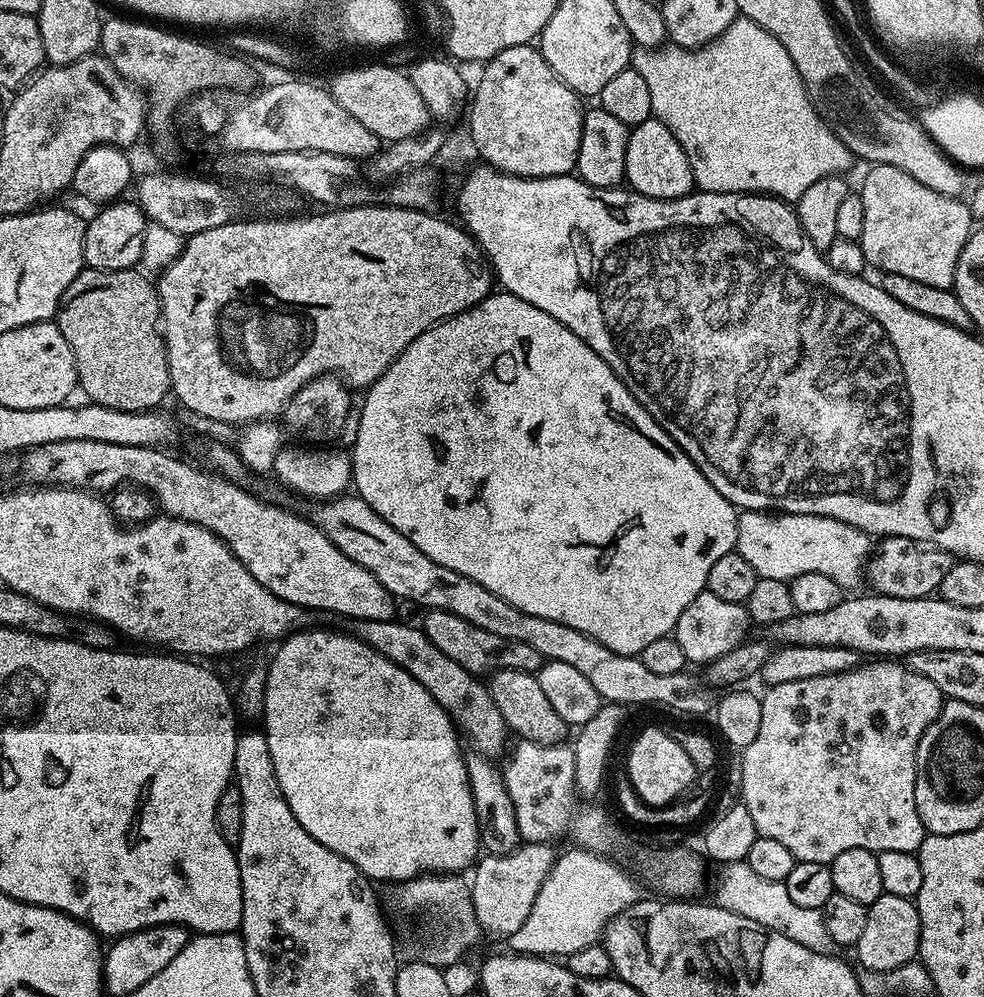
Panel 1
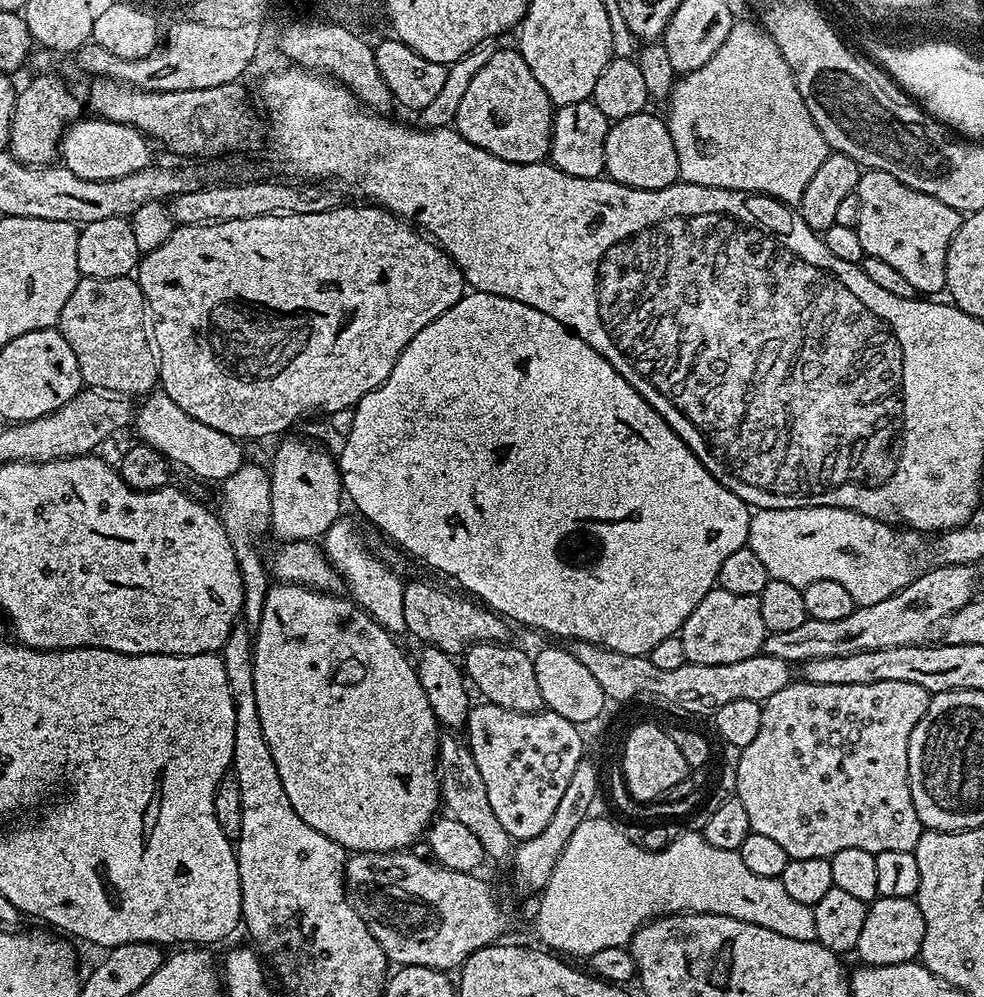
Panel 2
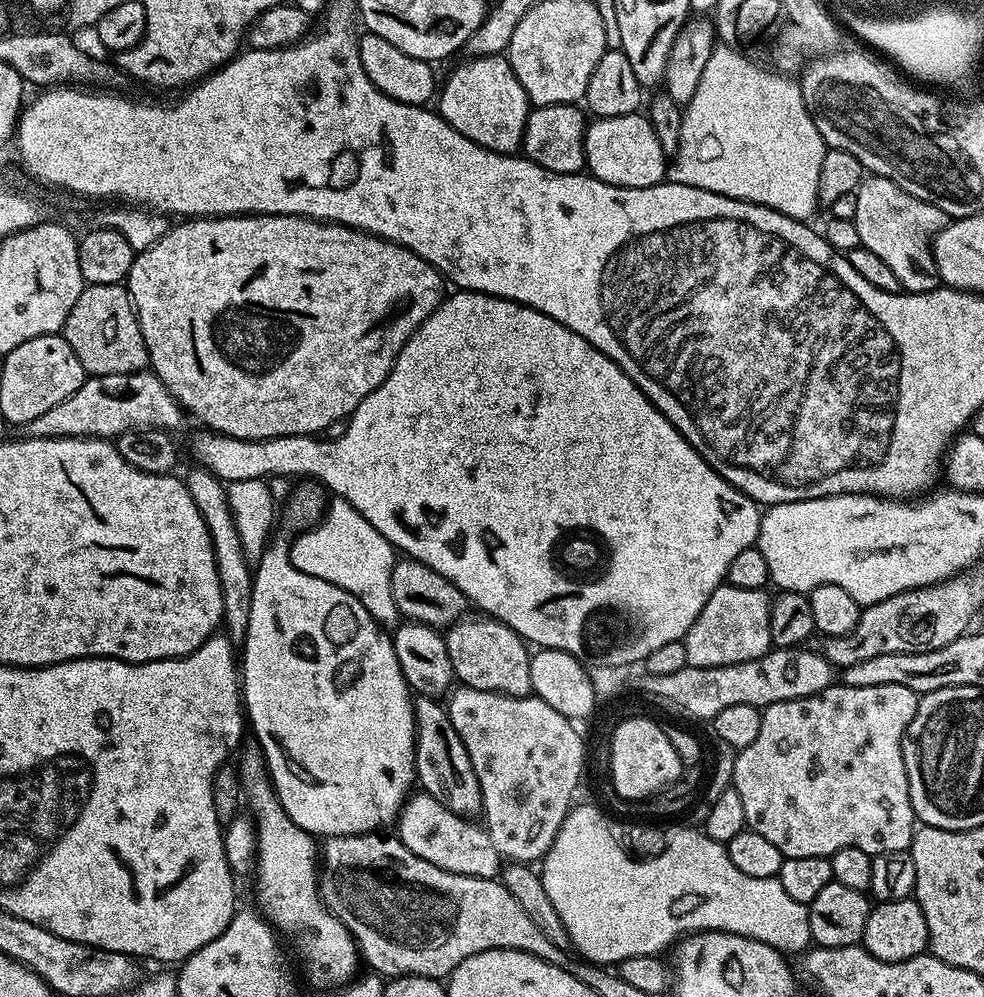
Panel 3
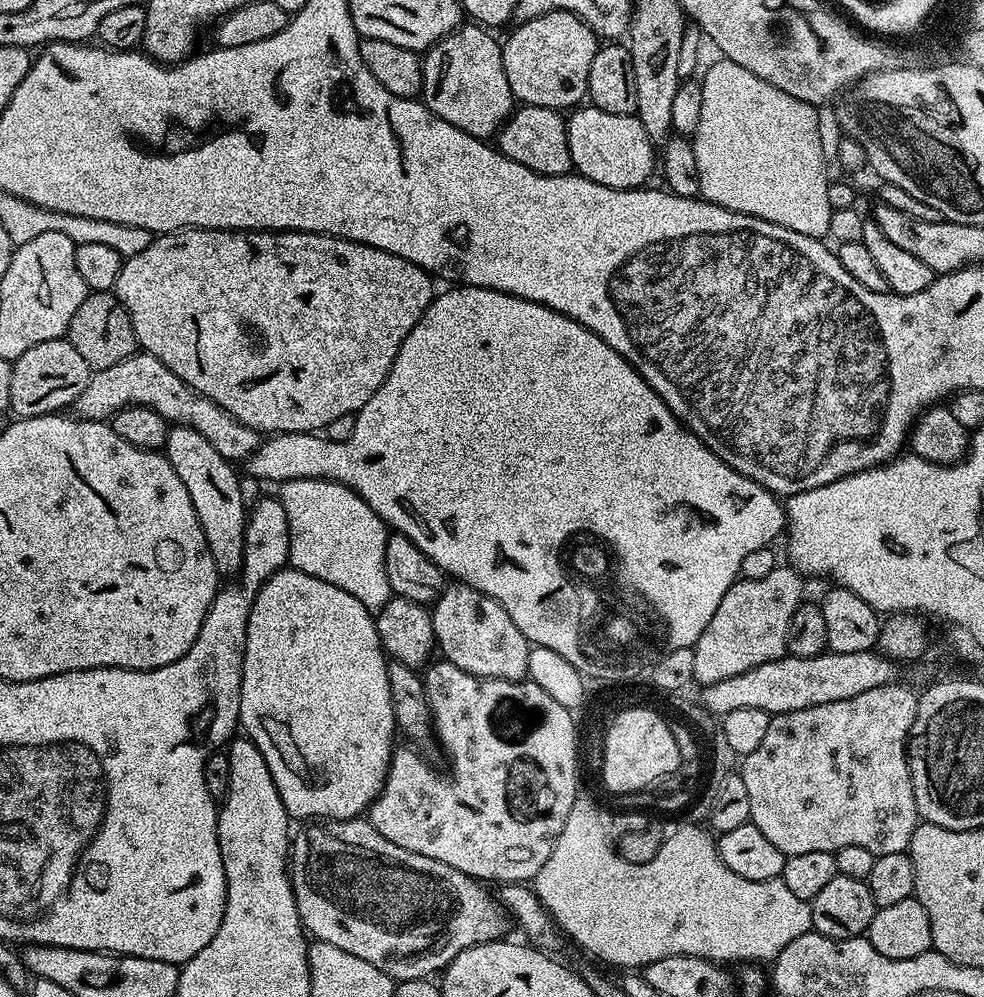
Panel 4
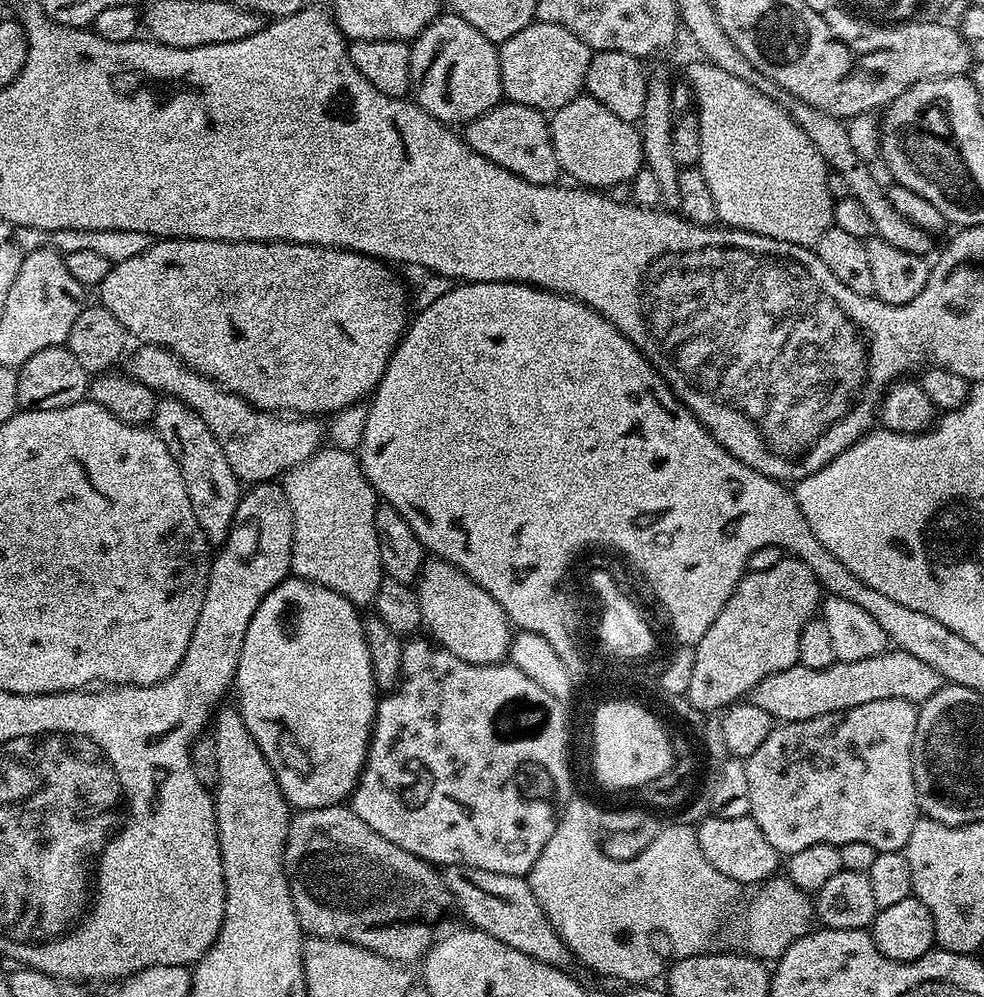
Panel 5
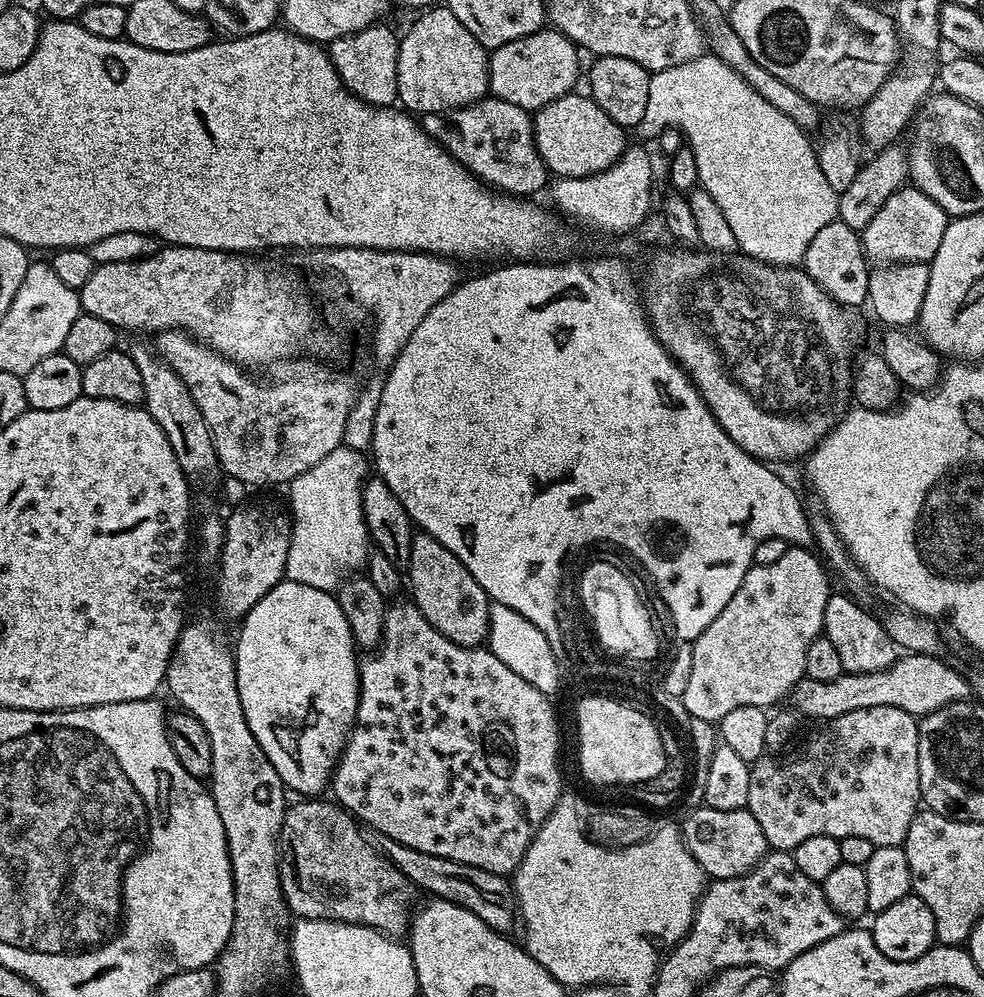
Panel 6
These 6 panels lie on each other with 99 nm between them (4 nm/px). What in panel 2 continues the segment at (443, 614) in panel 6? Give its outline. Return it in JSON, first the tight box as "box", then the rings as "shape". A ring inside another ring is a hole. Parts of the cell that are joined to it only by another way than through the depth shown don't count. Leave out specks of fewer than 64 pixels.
{"box":[462,642,544,712],"shape":[[[509,642],[506,644],[471,644],[468,647],[468,651],[463,653],[462,656],[462,671],[470,681],[471,687],[473,689],[476,688],[481,692],[483,699],[487,701],[487,703],[493,704],[494,706],[502,706],[506,710],[514,710],[515,712],[538,712],[544,708],[544,700],[540,696],[540,691],[538,690],[538,674],[536,673],[536,661],[533,659],[531,655],[527,656],[526,653],[523,652],[520,648],[515,648],[515,643]]]}

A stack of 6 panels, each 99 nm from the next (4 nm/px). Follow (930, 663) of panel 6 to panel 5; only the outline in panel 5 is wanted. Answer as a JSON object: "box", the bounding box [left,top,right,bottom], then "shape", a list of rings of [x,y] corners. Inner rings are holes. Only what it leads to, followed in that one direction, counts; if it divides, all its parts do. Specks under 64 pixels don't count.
{"box":[746,650,940,724],"shape":[[[885,650],[874,658],[862,658],[862,662],[837,662],[824,670],[810,670],[810,666],[797,662],[786,670],[778,670],[762,678],[748,691],[746,700],[766,710],[773,721],[789,724],[862,706],[862,702],[878,702],[878,698],[906,698],[911,704],[919,706],[940,687],[940,675],[930,670],[922,658],[914,658],[914,654],[899,650]]]}

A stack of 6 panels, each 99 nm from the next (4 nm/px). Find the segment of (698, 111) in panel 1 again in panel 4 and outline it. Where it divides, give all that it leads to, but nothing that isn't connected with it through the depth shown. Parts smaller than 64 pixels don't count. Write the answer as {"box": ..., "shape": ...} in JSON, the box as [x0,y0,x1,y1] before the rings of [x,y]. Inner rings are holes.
{"box":[692,58,833,238],"shape":[[[723,58],[717,59],[717,61],[717,64],[710,65],[705,70],[704,76],[702,75],[702,83],[700,85],[702,90],[702,122],[698,122],[698,130],[692,140],[694,158],[698,162],[700,196],[705,200],[709,200],[712,204],[722,206],[726,210],[750,214],[751,216],[762,218],[766,222],[774,222],[778,226],[786,226],[790,230],[798,230],[798,234],[806,234],[817,238],[827,237],[833,210],[828,197],[830,175],[828,176],[827,170],[824,169],[824,144],[820,141],[820,120],[816,117],[817,109],[798,98],[790,98],[790,94],[778,90],[778,86],[770,86],[770,82],[762,82],[762,78],[750,74],[750,70],[746,70],[734,62]]]}

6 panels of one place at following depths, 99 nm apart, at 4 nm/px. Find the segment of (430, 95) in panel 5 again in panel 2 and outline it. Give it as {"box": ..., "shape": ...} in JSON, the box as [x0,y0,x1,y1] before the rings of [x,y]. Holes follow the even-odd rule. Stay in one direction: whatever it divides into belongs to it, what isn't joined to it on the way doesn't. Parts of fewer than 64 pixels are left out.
{"box":[455,47,554,164],"shape":[[[515,47],[493,51],[492,56],[474,74],[470,90],[462,102],[462,106],[456,115],[455,129],[462,138],[466,138],[474,146],[502,158],[506,162],[518,162],[519,164],[539,164],[549,155],[552,146],[552,118],[554,105],[548,97],[546,90],[534,76],[530,66],[526,64],[526,58]]]}

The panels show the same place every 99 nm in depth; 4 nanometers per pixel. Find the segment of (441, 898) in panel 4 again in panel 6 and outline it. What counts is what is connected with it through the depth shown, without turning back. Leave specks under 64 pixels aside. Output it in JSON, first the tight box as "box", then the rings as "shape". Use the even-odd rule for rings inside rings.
{"box":[280,798,413,937],"shape":[[[304,798],[296,803],[293,803],[288,811],[285,812],[284,825],[280,831],[280,885],[284,891],[284,900],[288,904],[289,913],[301,920],[332,920],[334,922],[346,922],[347,924],[361,924],[362,926],[370,926],[374,930],[383,932],[386,936],[399,937],[399,932],[403,928],[405,931],[410,924],[410,911],[408,912],[408,907],[412,904],[413,884],[389,862],[387,856],[372,843],[367,835],[363,836],[360,833],[362,828],[356,817],[351,812],[341,808],[339,803],[331,802],[332,804],[327,804],[324,798]]]}

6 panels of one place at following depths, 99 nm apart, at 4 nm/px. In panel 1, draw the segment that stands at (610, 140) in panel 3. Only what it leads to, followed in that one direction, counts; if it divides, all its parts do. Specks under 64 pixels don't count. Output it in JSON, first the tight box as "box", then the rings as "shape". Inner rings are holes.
{"box":[624,118,696,200],"shape":[[[655,118],[635,125],[629,131],[624,180],[631,191],[659,200],[682,198],[696,188],[696,179],[690,170],[690,158],[686,158],[686,150],[678,146],[678,138],[666,130],[664,123]]]}

